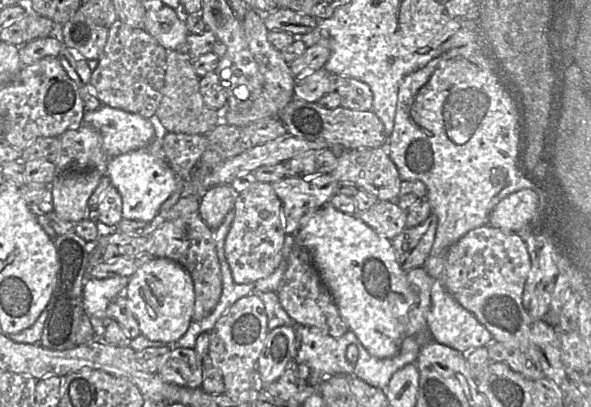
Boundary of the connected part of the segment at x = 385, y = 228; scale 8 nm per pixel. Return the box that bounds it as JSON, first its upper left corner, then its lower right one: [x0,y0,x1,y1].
[356,201,407,240]

